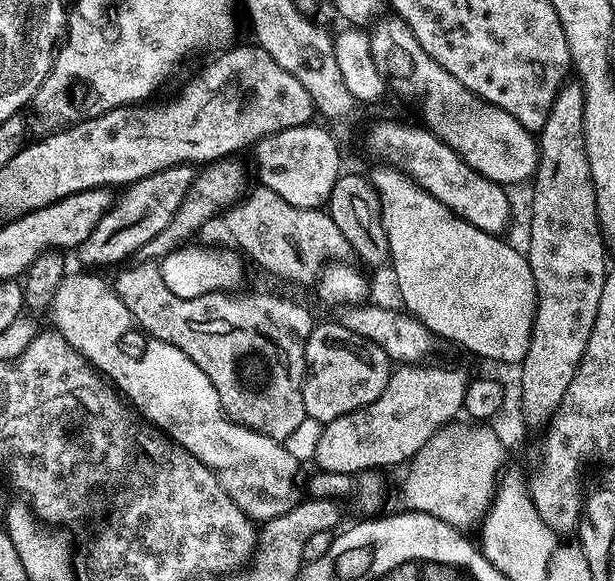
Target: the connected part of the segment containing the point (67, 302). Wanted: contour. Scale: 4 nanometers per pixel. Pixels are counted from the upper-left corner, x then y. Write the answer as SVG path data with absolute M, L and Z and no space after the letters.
M95 273L74 274L66 276L59 284L56 292L52 315L54 314L53 329L62 333L74 348L76 348L86 361L122 395L123 399L151 427L159 426L174 442L179 442L185 453L196 456L206 467L218 477L218 483L232 496L232 500L255 523L267 522L269 518L280 516L294 507L296 495L294 495L294 477L300 470L300 464L294 458L293 452L286 449L283 443L272 440L260 432L250 430L233 422L226 415L220 404L220 396L200 372L196 364L180 348L160 340L156 336L146 333L135 322L132 312L124 308L124 300L114 291L113 285L102 278L96 278Z

